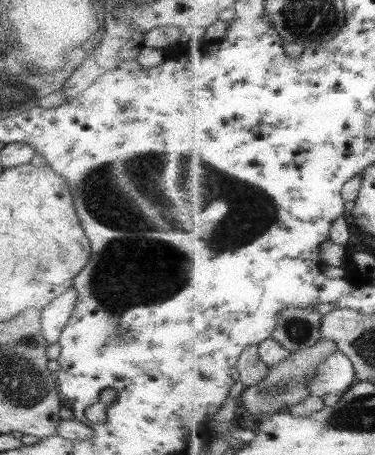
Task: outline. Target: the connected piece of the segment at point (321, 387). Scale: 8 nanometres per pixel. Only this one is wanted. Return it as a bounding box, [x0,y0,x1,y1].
[308,349,358,399]

